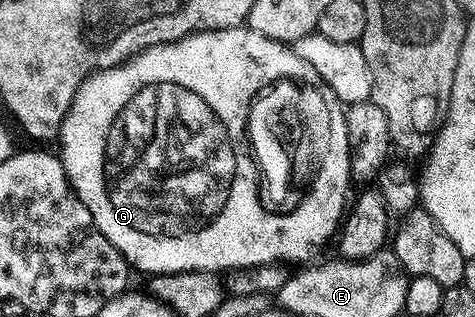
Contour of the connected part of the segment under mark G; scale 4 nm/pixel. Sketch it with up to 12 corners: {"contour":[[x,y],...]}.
{"contour":[[247,27],[78,87],[58,156],[145,275],[293,263],[342,152],[260,202],[254,95],[314,67]]}

